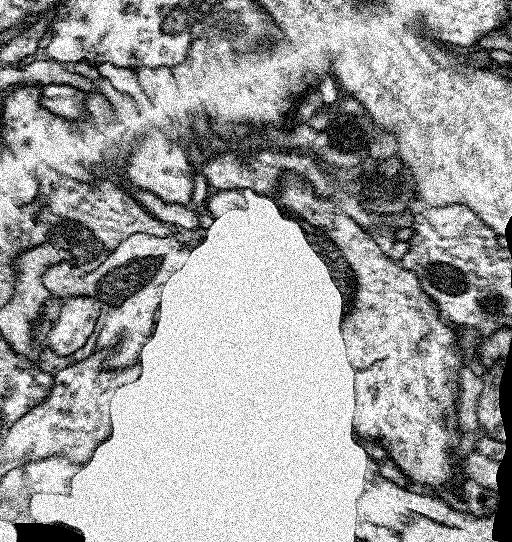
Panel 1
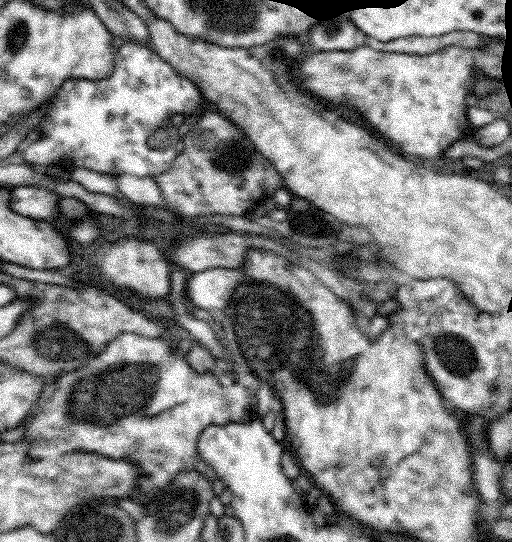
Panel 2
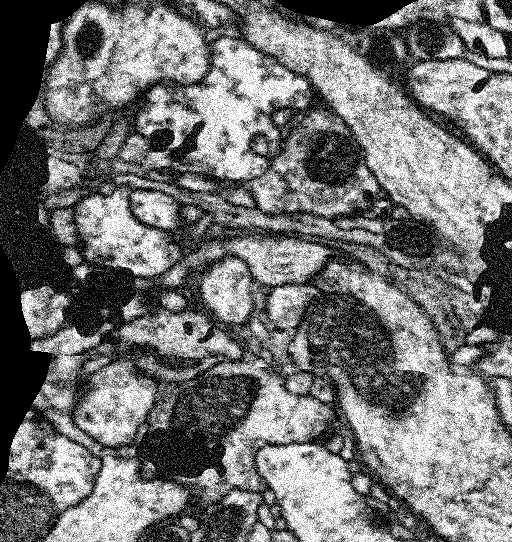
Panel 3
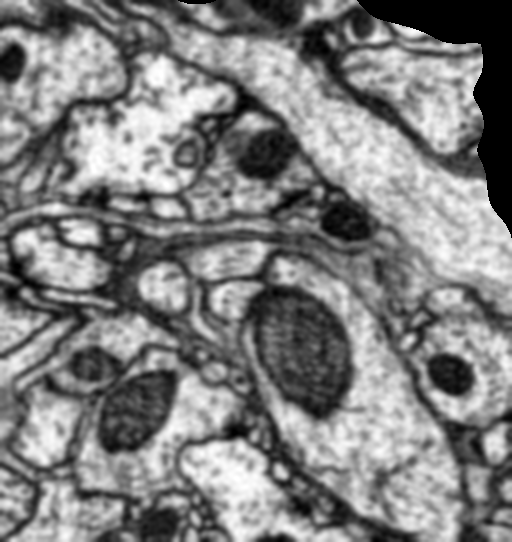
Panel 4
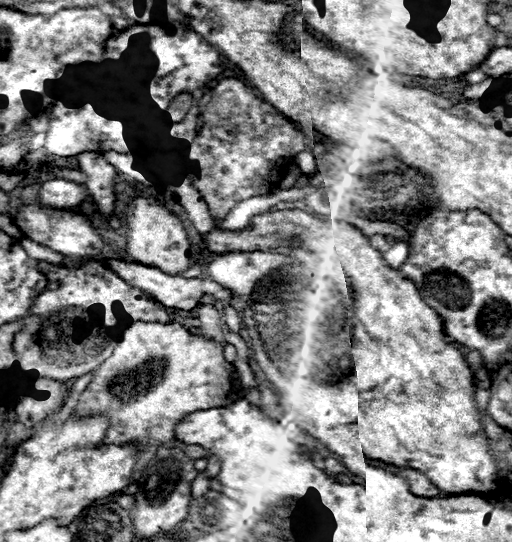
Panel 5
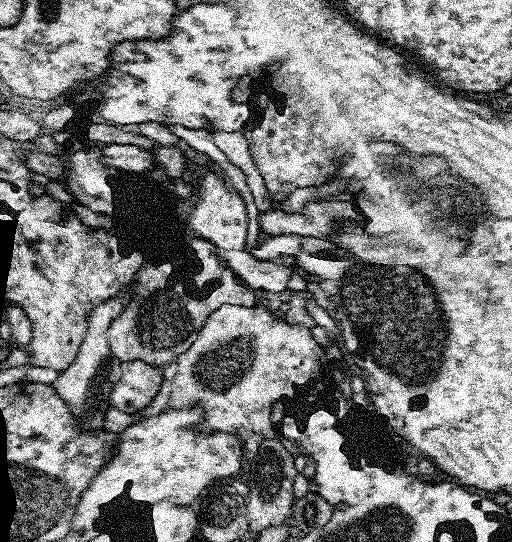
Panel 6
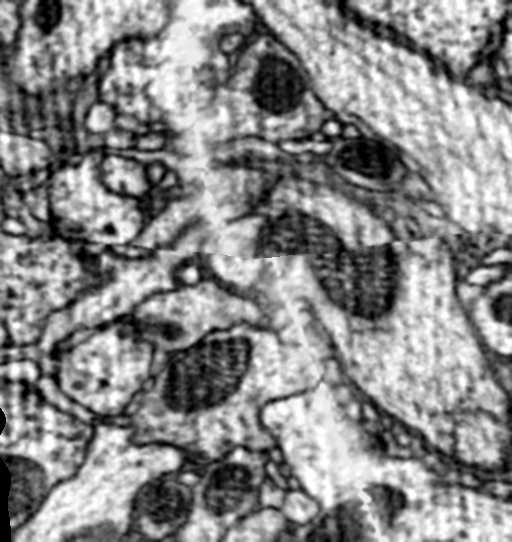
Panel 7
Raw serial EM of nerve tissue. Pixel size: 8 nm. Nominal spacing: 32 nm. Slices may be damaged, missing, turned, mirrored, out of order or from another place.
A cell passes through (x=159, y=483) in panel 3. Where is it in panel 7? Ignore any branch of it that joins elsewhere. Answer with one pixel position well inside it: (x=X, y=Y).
(x=102, y=492)

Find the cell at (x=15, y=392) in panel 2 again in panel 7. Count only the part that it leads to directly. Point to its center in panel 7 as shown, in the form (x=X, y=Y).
(x=100, y=375)

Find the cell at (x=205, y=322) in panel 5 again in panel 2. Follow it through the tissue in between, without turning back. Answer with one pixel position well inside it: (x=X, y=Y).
(x=201, y=361)

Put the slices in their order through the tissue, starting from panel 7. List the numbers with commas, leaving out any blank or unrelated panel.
7, 3, 4, 2, 1, 6, 5

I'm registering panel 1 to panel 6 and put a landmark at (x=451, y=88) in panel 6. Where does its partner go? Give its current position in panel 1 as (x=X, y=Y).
(x=429, y=39)

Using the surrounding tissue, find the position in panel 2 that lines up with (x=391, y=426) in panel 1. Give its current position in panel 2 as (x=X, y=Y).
(x=415, y=517)

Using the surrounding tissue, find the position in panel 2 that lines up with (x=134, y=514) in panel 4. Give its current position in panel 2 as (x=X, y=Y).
(x=142, y=487)

